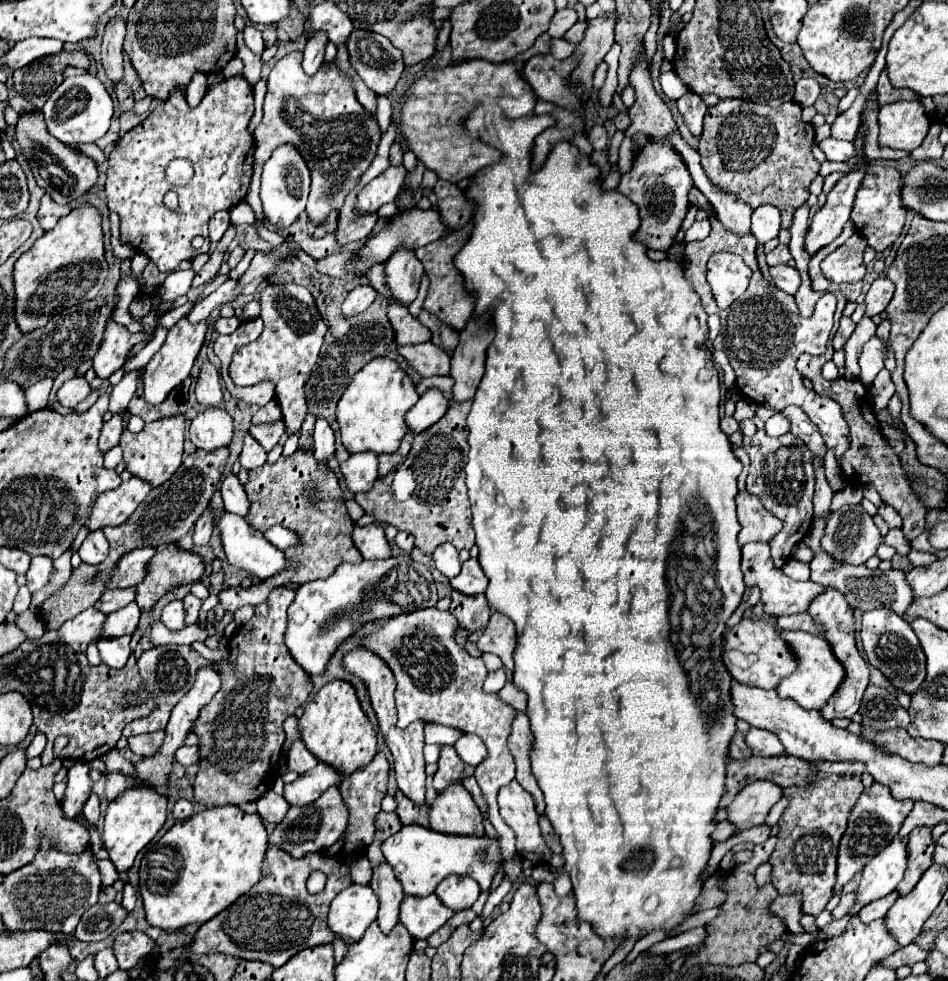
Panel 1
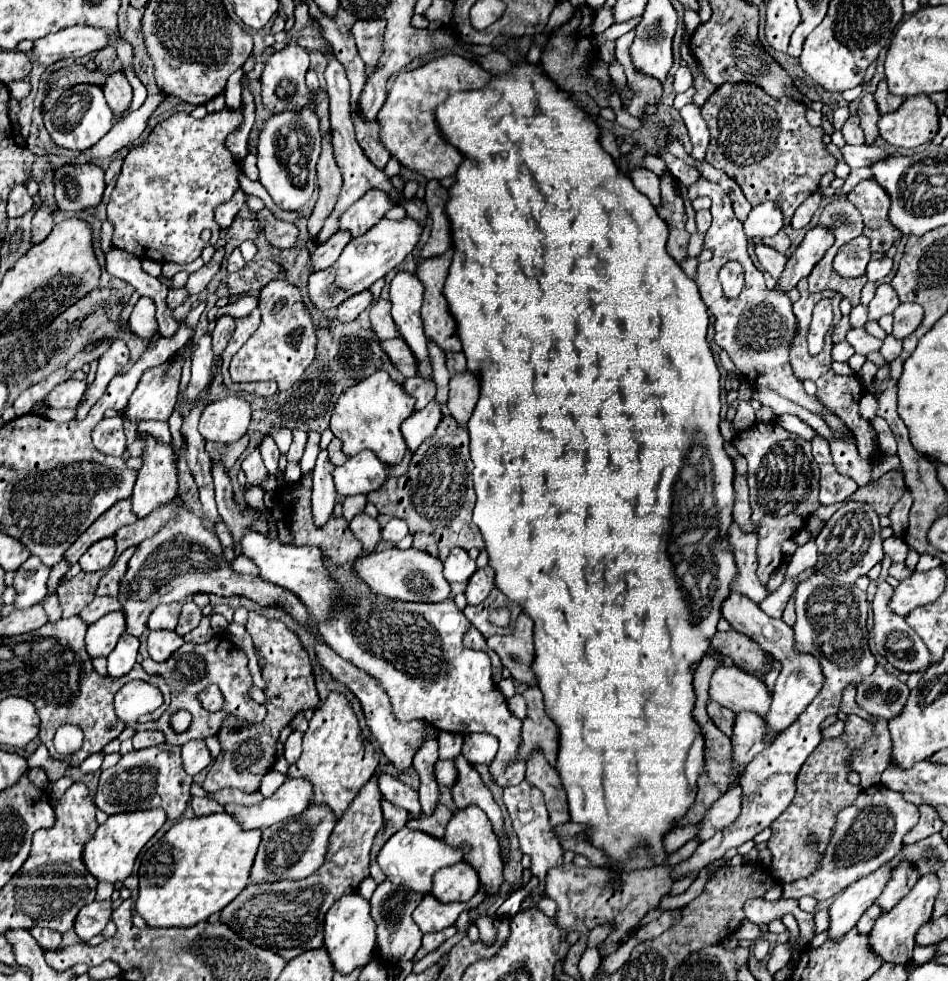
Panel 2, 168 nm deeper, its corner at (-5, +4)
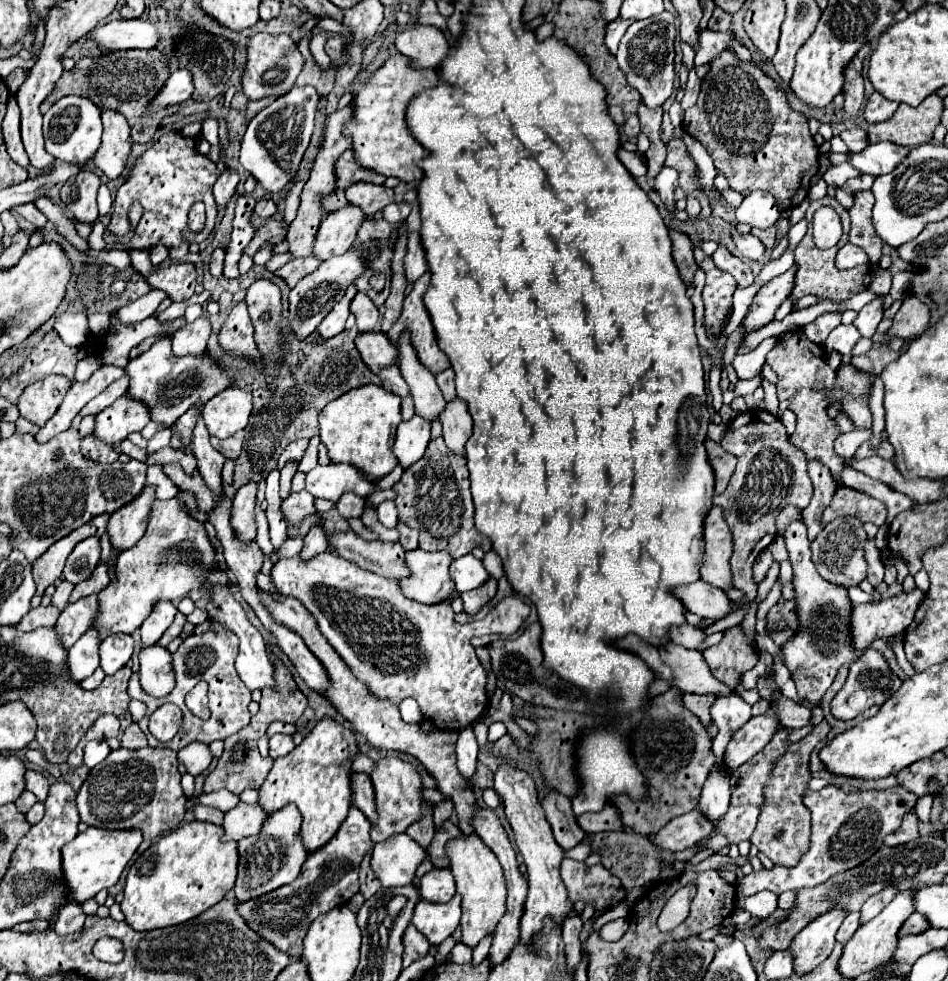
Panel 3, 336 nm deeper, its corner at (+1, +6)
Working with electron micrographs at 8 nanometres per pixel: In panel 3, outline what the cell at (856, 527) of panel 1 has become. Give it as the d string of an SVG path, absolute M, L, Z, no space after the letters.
M843 517L843 519L833 519L823 527L823 531L811 541L811 553L813 553L813 563L823 579L835 585L859 585L865 575L867 575L867 561L865 561L865 543L867 543L867 533L863 529L863 521L855 517Z

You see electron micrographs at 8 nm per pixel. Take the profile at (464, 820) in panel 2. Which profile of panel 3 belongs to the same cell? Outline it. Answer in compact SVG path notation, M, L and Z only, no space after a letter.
M461 833L459 837L449 839L445 851L451 859L451 871L455 875L457 893L463 897L463 903L461 903L461 907L463 907L461 943L465 943L469 947L475 947L487 933L495 931L497 921L505 913L507 893L505 893L503 869L499 867L499 861L495 859L495 853L475 833L469 833L469 835Z

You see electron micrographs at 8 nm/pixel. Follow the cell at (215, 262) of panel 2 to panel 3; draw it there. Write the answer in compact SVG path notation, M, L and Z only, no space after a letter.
M131 251L133 267L149 281L151 287L165 291L173 301L185 301L195 293L197 269L193 263L175 263L169 267L153 267L147 251Z

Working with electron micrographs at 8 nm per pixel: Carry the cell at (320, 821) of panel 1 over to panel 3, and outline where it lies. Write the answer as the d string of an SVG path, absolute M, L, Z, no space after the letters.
M287 805L275 811L275 815L267 817L259 835L239 841L239 875L233 887L237 901L259 897L281 885L293 883L293 879L299 877L301 865L307 859L307 851L303 851L303 839L299 839L301 821L299 809L295 805Z

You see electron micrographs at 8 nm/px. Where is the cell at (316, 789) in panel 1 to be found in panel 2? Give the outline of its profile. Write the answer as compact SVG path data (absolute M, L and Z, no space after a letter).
M287 777L279 791L269 799L263 799L259 805L245 807L227 803L223 807L241 825L241 829L251 831L267 829L279 821L285 821L287 817L295 817L307 809L305 801L309 801L309 781L293 781Z

